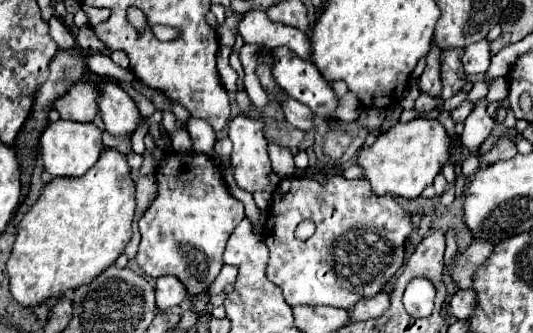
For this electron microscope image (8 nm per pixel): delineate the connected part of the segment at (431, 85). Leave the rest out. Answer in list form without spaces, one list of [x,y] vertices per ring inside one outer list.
[[[438,44],[432,46],[430,54],[428,54],[428,64],[422,72],[422,84],[420,84],[420,90],[422,92],[430,92],[432,96],[438,96],[440,98],[440,58],[444,54],[444,48],[440,48]]]

